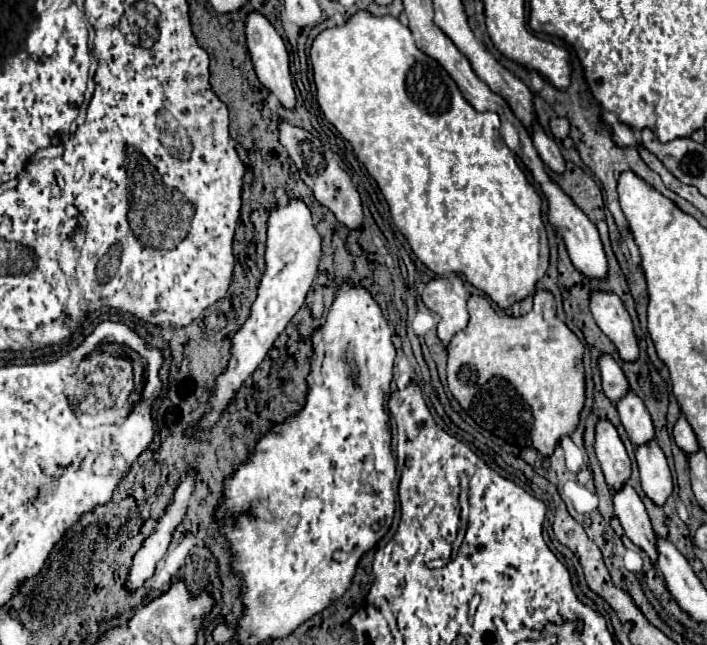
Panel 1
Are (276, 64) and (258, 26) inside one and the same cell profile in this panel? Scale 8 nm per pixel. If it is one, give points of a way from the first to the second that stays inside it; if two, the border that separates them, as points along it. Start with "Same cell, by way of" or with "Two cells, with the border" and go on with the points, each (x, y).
Same cell, by way of (274, 63)

